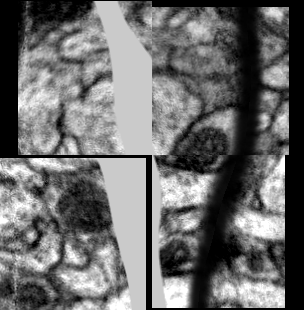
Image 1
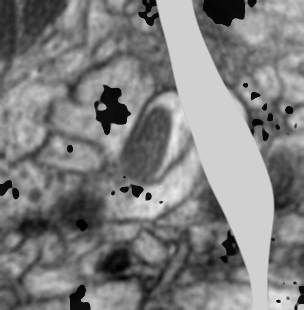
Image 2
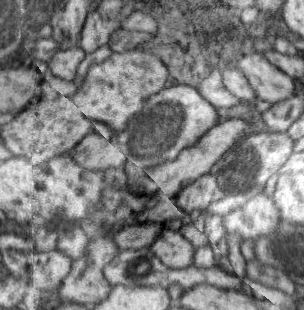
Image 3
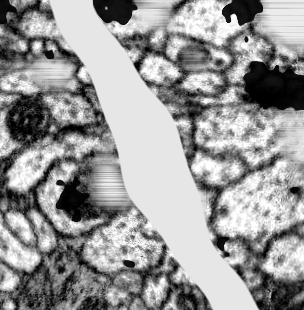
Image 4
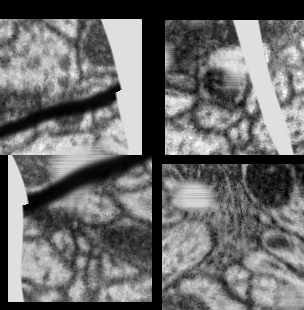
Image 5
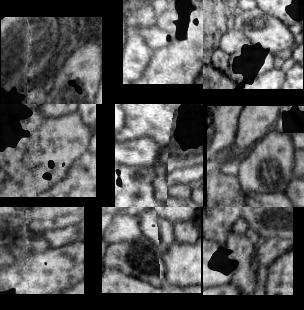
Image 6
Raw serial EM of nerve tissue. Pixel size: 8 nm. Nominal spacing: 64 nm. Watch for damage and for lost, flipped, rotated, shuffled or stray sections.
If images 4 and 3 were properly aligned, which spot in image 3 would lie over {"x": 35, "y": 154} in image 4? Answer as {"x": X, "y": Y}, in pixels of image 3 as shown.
{"x": 222, "y": 146}

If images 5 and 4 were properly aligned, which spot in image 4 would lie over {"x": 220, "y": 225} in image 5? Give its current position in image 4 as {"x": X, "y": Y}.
{"x": 73, "y": 281}

